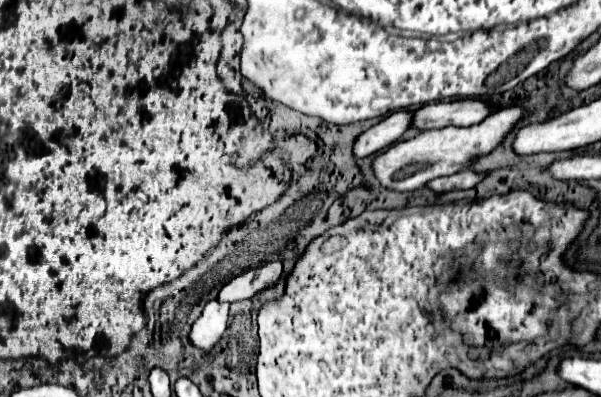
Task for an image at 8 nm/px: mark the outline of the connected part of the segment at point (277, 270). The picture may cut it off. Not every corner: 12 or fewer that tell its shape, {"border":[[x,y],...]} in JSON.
{"border":[[282,262],[252,268],[222,286],[220,302],[240,302],[274,288]]}

